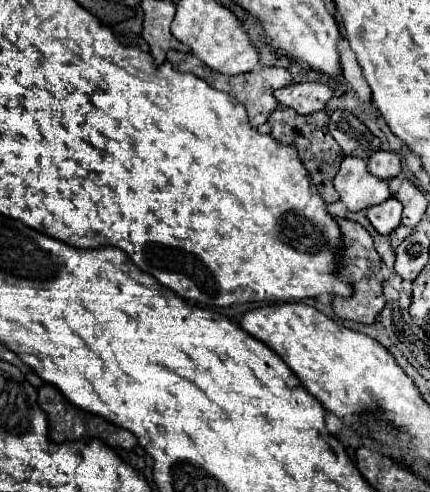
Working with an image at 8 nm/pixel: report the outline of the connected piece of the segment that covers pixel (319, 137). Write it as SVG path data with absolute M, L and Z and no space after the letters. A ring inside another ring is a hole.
M278 106L270 118L268 118L268 124L272 128L272 136L274 140L278 140L280 144L286 144L286 146L294 146L300 154L300 160L302 164L306 166L306 170L310 172L312 176L312 182L316 184L320 196L324 198L326 204L332 204L338 200L338 192L334 190L332 186L332 180L340 168L340 162L344 158L340 146L336 144L336 140L330 136L328 132L328 116L326 112L314 112L314 114L308 114L308 116L302 116L298 112L294 112L292 108L286 108L286 106Z

